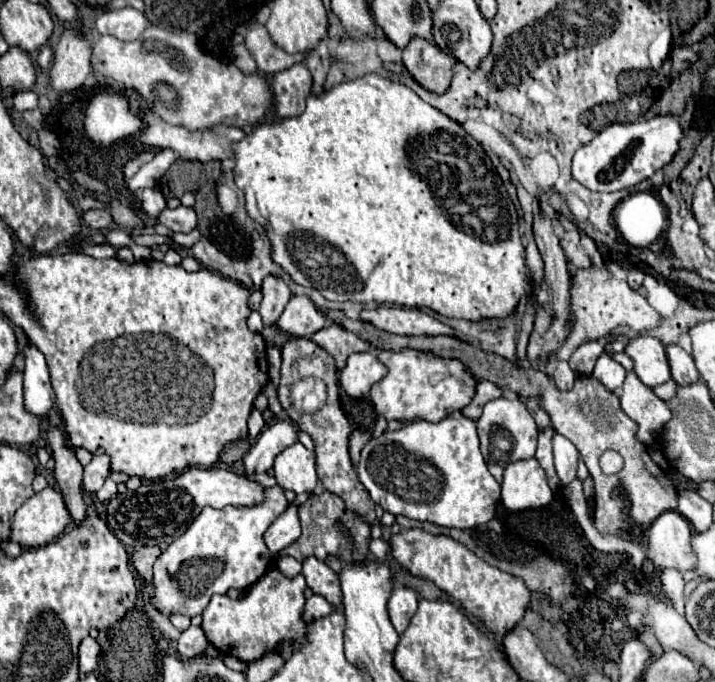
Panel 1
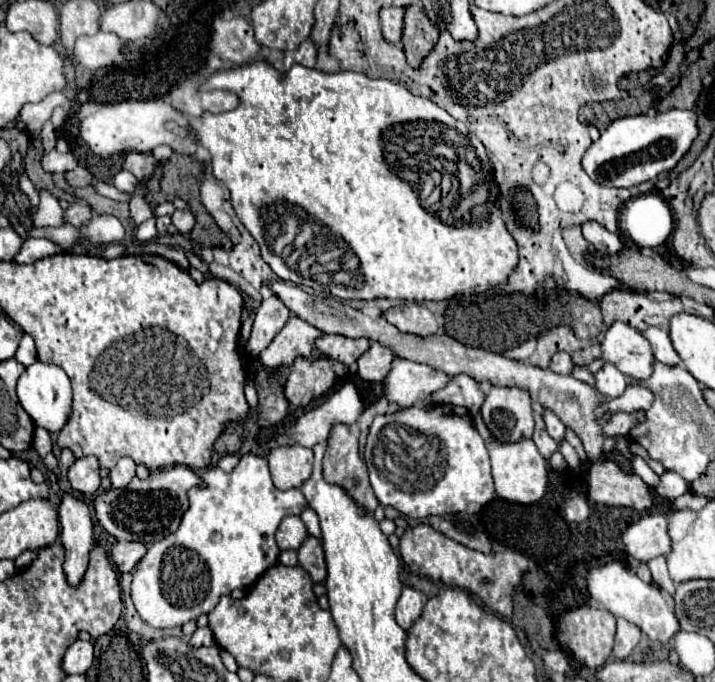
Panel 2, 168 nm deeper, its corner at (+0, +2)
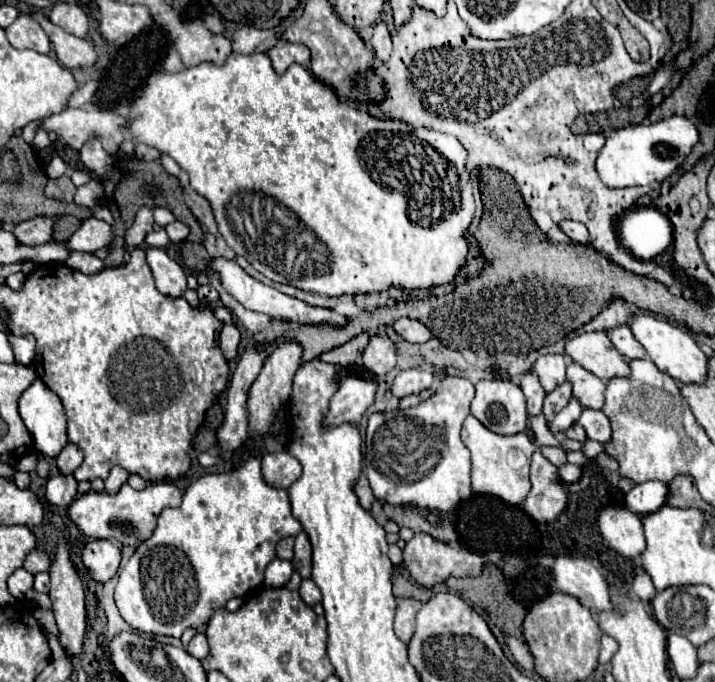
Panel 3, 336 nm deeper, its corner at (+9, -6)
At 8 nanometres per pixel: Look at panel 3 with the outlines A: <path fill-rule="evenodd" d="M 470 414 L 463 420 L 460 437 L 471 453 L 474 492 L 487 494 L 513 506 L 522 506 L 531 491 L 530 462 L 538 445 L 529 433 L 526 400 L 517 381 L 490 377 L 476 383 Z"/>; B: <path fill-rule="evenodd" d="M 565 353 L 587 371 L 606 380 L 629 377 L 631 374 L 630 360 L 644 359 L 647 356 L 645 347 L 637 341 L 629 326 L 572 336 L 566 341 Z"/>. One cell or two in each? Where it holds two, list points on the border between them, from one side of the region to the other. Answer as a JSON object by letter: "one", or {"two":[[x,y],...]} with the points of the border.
{"A":{"two":[[470,414],[487,428],[498,434],[507,435],[523,431],[528,432]]},"B":{"two":[[606,330],[606,334],[612,344],[629,360]]}}

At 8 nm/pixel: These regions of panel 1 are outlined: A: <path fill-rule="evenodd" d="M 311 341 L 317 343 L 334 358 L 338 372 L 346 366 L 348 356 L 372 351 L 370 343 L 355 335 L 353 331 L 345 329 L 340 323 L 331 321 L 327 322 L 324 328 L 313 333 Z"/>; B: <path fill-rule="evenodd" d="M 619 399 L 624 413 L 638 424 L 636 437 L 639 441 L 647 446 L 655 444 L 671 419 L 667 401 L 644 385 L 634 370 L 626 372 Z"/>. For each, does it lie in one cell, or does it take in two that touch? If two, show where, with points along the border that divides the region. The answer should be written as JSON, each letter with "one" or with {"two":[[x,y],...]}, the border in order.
{"A":"one","B":"one"}

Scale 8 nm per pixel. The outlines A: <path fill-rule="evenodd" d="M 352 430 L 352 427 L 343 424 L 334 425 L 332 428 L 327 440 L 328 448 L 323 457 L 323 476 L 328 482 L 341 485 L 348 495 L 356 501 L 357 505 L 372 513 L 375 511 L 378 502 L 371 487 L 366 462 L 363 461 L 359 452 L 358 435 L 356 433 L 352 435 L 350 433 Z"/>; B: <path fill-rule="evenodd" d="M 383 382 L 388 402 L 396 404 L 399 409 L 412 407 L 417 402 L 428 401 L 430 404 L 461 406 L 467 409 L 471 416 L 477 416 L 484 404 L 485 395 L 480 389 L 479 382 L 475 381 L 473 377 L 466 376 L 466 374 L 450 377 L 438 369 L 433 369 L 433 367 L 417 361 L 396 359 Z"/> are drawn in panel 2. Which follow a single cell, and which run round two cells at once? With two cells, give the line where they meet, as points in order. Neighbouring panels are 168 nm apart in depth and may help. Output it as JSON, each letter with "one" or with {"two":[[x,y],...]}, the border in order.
{"A":"one","B":{"two":[[451,377],[444,386],[434,390],[426,398],[427,400]]}}

